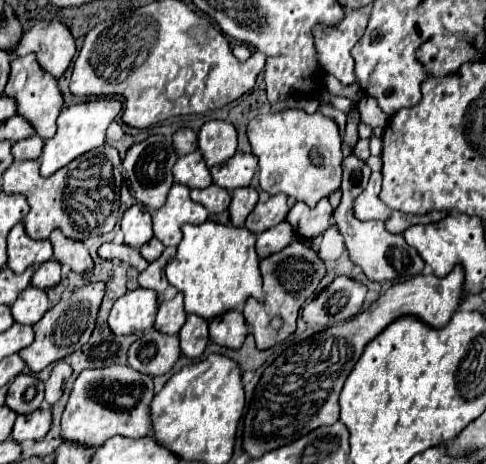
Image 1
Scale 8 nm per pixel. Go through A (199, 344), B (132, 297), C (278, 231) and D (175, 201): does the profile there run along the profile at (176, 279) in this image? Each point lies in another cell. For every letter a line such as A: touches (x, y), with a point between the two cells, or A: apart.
A: touches (199, 316)
B: apart
C: touches (256, 249)
D: touches (184, 225)

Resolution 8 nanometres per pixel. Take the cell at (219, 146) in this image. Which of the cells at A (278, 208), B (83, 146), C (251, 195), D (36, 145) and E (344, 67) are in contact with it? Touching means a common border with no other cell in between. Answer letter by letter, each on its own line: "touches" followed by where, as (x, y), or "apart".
A: apart
B: apart
C: apart
D: apart
E: apart

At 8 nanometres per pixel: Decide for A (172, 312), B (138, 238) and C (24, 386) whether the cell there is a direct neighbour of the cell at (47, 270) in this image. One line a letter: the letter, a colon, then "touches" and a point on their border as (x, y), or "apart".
A: apart
B: apart
C: apart

